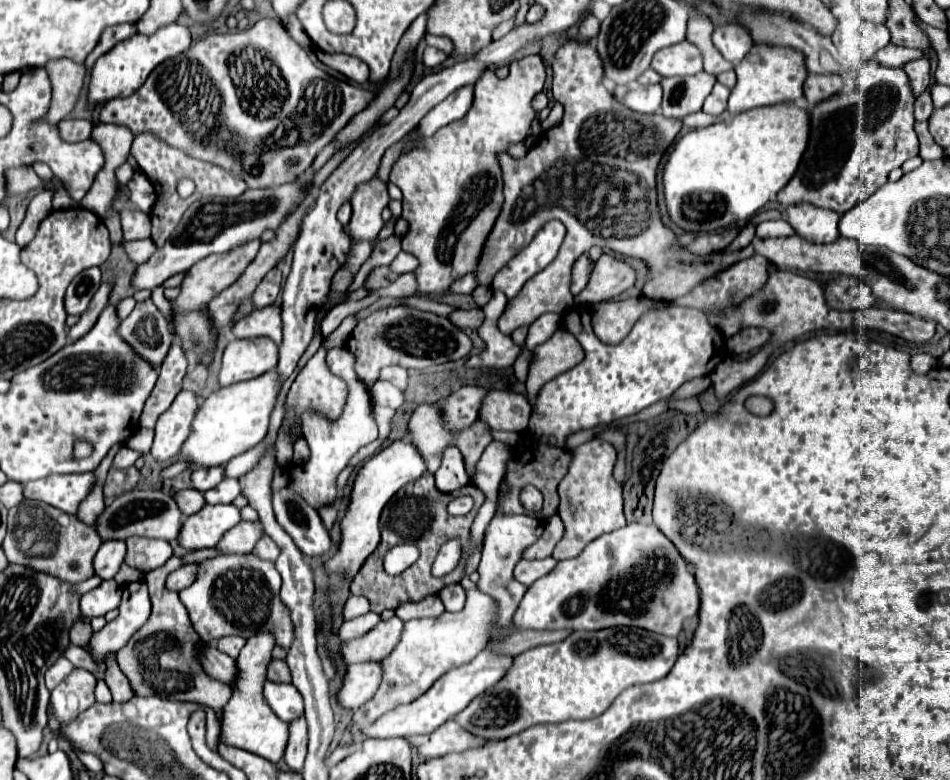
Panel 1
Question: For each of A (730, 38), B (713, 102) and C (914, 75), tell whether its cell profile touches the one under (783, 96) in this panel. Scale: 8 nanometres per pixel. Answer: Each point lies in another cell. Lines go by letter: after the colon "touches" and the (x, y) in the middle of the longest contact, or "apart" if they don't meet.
A: touches (744, 55)
B: touches (727, 101)
C: apart

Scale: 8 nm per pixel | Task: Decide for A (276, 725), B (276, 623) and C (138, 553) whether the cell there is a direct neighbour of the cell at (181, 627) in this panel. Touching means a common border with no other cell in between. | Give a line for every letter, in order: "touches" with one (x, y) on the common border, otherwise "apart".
A: touches (225, 704)
B: touches (190, 619)
C: touches (161, 565)

